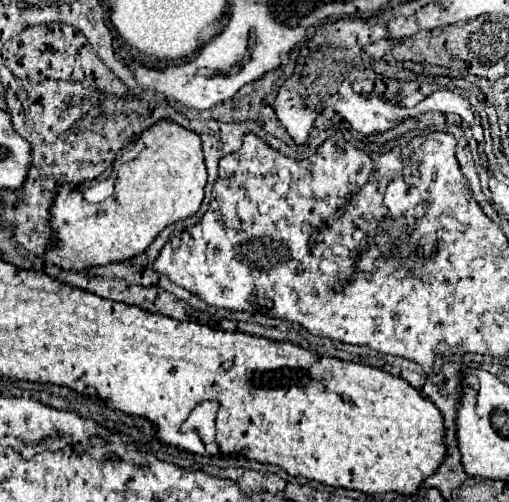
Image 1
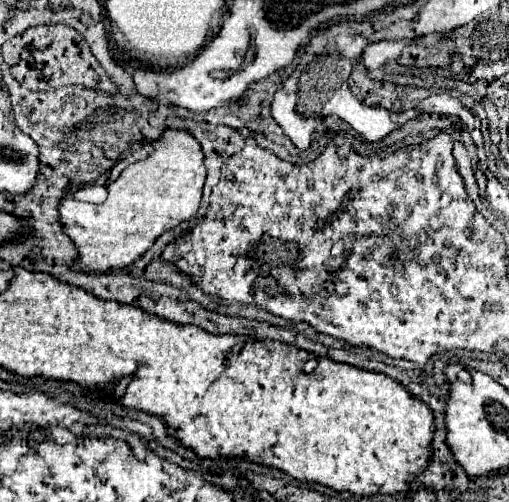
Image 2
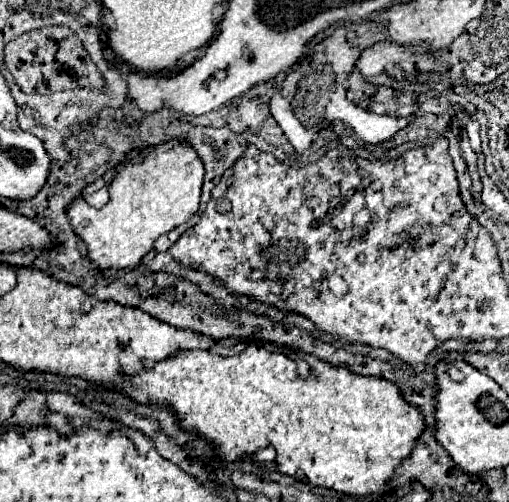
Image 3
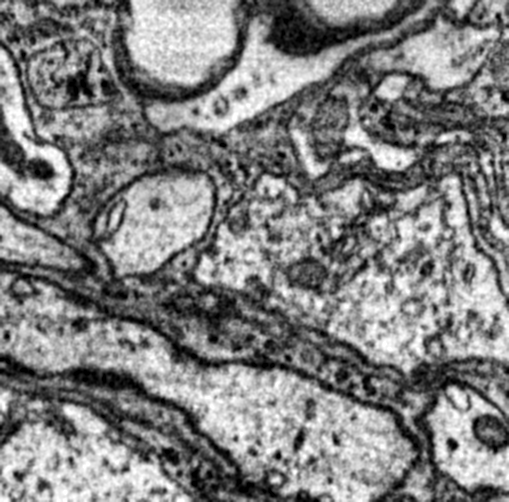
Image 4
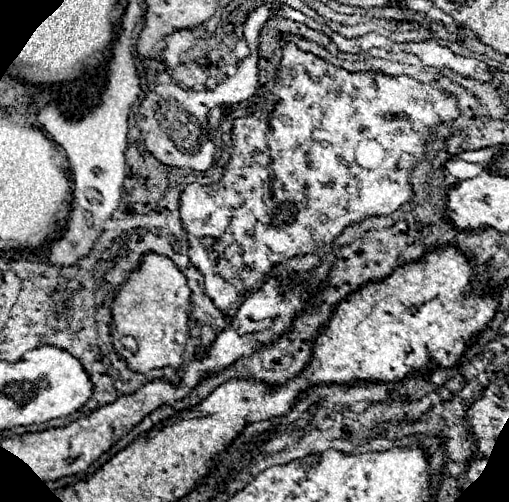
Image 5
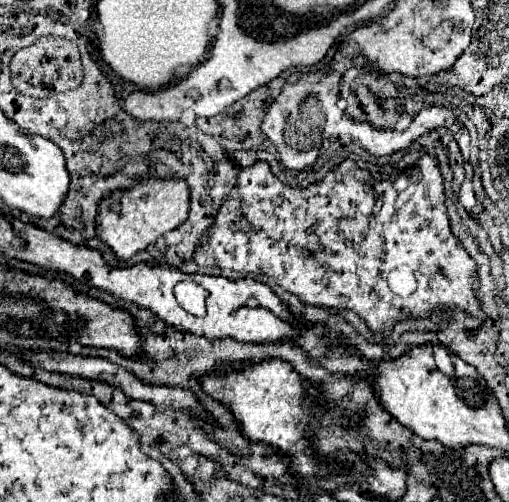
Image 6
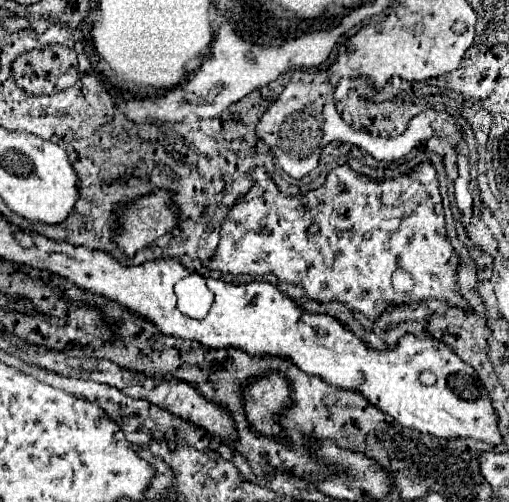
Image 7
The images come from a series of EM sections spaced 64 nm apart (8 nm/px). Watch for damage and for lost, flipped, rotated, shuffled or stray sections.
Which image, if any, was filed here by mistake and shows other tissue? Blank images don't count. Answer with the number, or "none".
none

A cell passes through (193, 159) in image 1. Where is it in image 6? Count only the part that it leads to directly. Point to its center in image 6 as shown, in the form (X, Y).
(150, 211)

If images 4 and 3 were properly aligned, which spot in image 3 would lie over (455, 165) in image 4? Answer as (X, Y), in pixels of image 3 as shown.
(438, 138)

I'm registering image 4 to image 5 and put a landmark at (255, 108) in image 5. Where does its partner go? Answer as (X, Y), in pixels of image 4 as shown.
(384, 188)

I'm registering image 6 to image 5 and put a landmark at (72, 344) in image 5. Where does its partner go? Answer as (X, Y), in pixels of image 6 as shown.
(69, 163)

